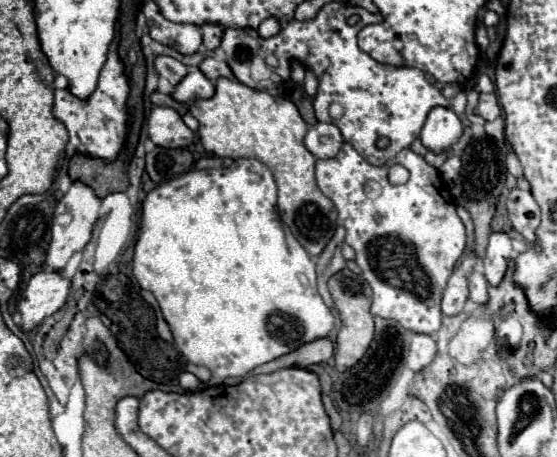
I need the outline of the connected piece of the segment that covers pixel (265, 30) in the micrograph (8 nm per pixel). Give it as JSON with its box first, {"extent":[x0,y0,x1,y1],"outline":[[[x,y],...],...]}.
{"extent":[257,17,281,39],"outline":[[[269,17],[267,21],[263,21],[263,23],[259,25],[257,33],[259,33],[263,39],[267,39],[267,37],[273,37],[275,33],[279,33],[279,29],[281,29],[279,19],[277,19],[277,17]]]}

